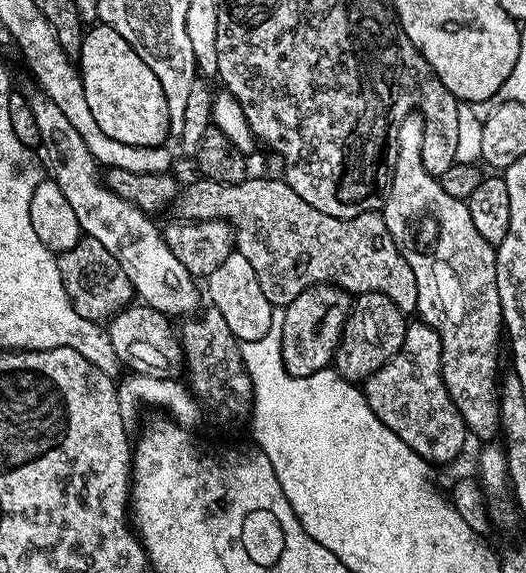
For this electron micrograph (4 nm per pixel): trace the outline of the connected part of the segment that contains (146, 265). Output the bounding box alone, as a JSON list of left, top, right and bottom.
[25,87,200,319]

